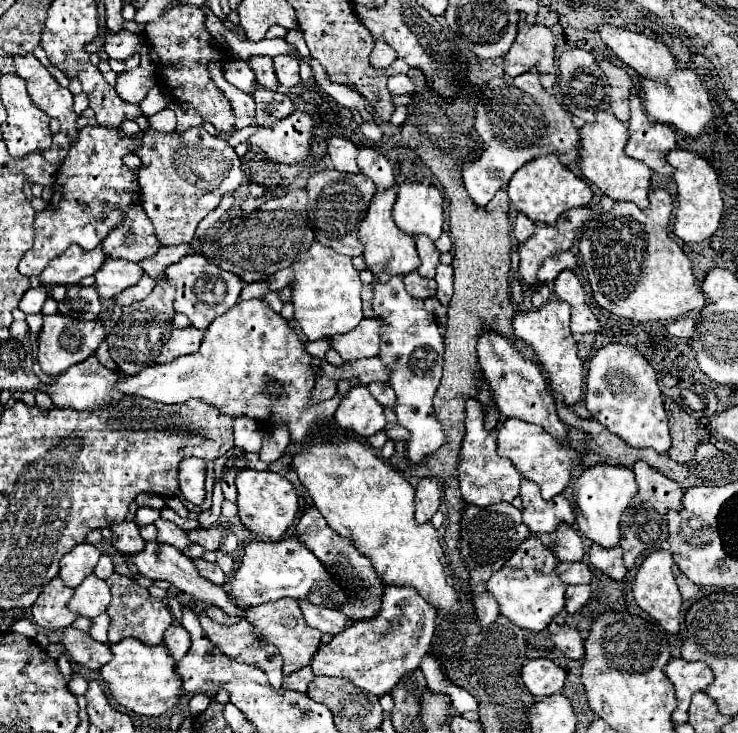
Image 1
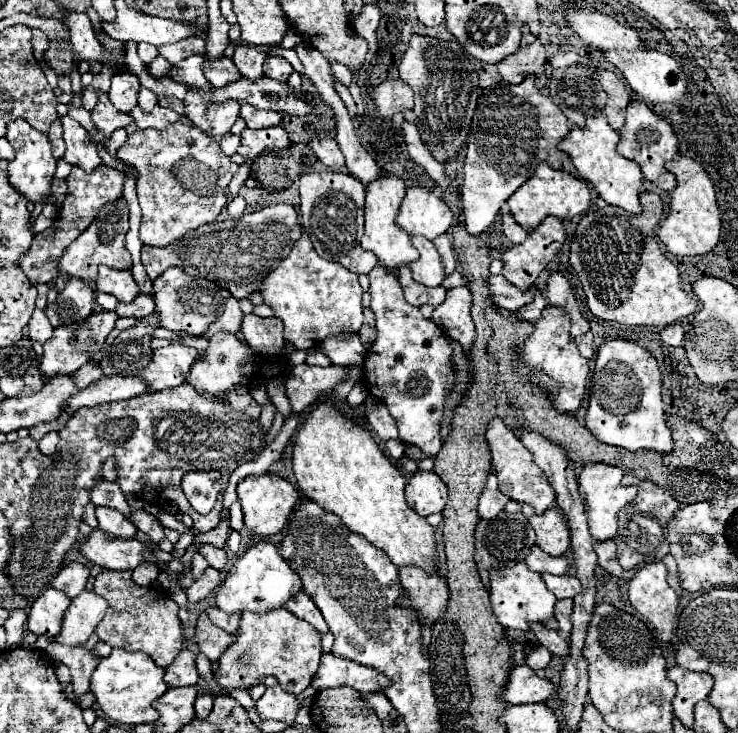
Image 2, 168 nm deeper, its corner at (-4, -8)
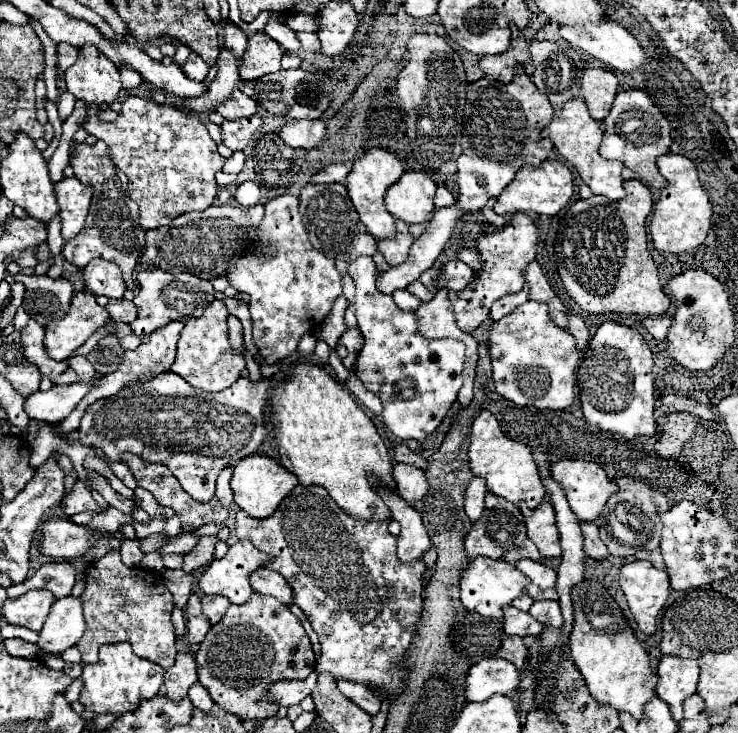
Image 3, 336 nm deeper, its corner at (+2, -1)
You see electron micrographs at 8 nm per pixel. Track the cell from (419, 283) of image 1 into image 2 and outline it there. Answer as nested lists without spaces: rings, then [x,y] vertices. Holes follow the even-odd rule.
[[[407,266],[399,268],[399,278],[401,278],[401,286],[405,292],[405,298],[411,306],[423,306],[423,304],[431,304],[431,306],[439,306],[445,300],[445,288],[437,286],[437,288],[427,288],[417,284],[411,278],[411,270]]]

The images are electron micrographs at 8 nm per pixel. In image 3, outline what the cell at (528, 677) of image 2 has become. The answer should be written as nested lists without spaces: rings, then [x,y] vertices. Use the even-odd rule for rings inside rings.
[[[483,659],[469,667],[465,677],[465,701],[483,701],[491,695],[509,695],[519,687],[519,673],[503,659]]]

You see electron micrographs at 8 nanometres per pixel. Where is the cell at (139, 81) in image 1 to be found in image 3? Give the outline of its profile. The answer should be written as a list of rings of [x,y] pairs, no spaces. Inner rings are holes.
[[[91,43],[79,47],[79,59],[65,71],[67,91],[87,103],[111,103],[121,93],[115,63]]]

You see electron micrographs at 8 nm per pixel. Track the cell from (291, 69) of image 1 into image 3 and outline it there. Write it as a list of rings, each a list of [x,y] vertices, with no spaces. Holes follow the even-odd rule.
[[[253,33],[247,37],[245,55],[239,59],[239,79],[243,83],[255,81],[271,71],[281,69],[281,47],[265,33]]]

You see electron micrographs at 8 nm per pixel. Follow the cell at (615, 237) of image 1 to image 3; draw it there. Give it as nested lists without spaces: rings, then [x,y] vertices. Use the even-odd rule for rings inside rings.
[[[637,179],[625,181],[627,195],[619,201],[611,201],[601,195],[591,195],[589,199],[577,199],[563,215],[555,239],[555,263],[557,271],[569,271],[567,275],[579,277],[561,277],[565,291],[575,299],[575,303],[587,313],[637,313],[637,315],[663,315],[671,299],[663,293],[659,283],[657,265],[647,247],[645,219],[651,213],[653,197],[651,191]]]

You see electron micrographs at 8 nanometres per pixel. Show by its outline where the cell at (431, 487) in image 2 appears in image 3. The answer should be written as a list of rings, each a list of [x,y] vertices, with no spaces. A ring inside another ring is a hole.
[[[395,463],[393,465],[393,479],[397,483],[397,493],[407,499],[407,503],[415,503],[429,492],[429,484],[425,473],[413,465]]]

